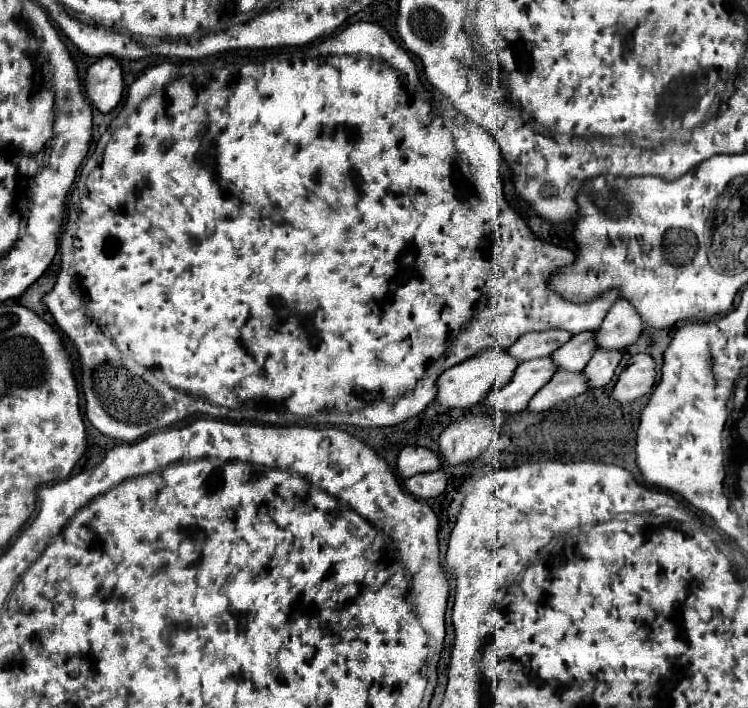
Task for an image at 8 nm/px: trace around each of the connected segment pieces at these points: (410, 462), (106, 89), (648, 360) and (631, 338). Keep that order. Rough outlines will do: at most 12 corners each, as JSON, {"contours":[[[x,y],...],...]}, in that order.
{"contours":[[[404,447],[398,455],[398,475],[438,471],[440,455],[428,447]],[[114,57],[86,71],[86,93],[102,113],[122,101],[124,79]],[[648,353],[632,357],[614,387],[618,401],[646,395],[656,383]],[[618,299],[598,327],[604,349],[624,349],[644,327],[626,299]]]}

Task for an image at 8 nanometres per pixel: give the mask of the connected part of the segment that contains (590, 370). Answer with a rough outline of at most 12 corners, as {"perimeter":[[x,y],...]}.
{"perimeter":[[598,351],[584,373],[592,387],[608,385],[622,351]]}

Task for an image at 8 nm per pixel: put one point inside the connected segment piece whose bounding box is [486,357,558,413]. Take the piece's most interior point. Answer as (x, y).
(530, 377)

